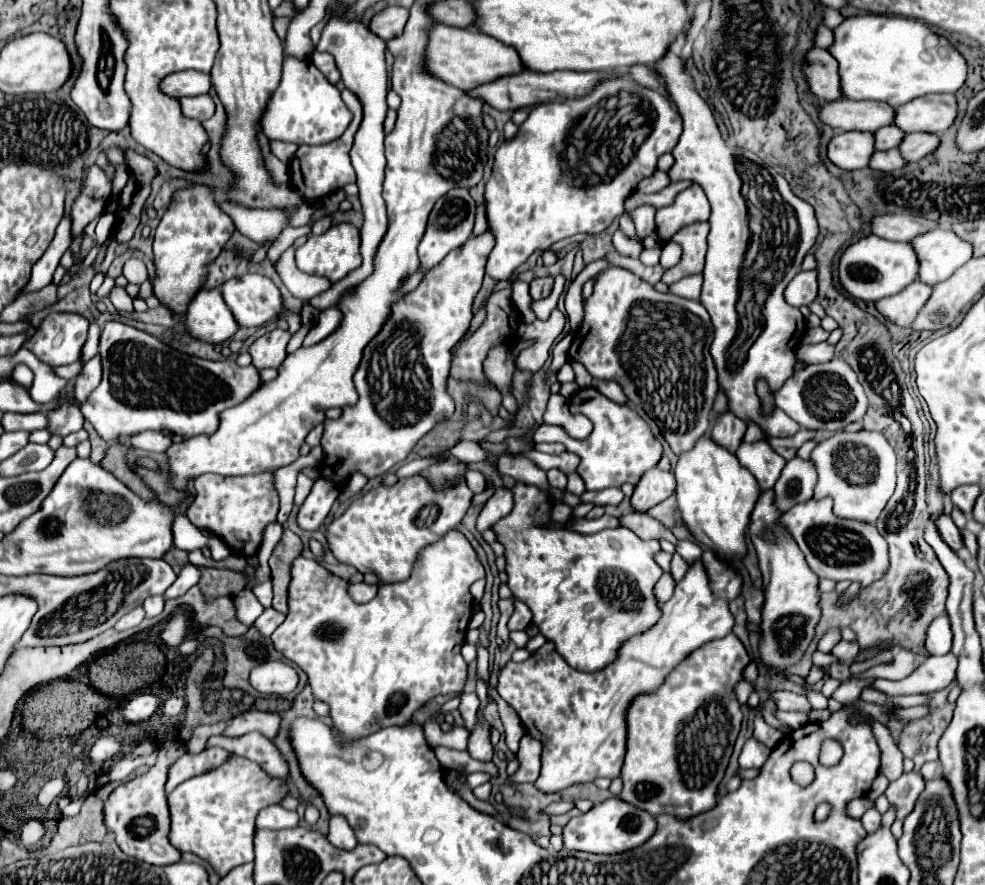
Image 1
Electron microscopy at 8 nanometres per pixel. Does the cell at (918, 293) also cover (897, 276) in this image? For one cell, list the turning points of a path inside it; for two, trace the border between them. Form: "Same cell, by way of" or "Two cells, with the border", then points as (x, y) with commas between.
Two cells, with the border (876, 303), (882, 298), (900, 293), (908, 284), (917, 279)

